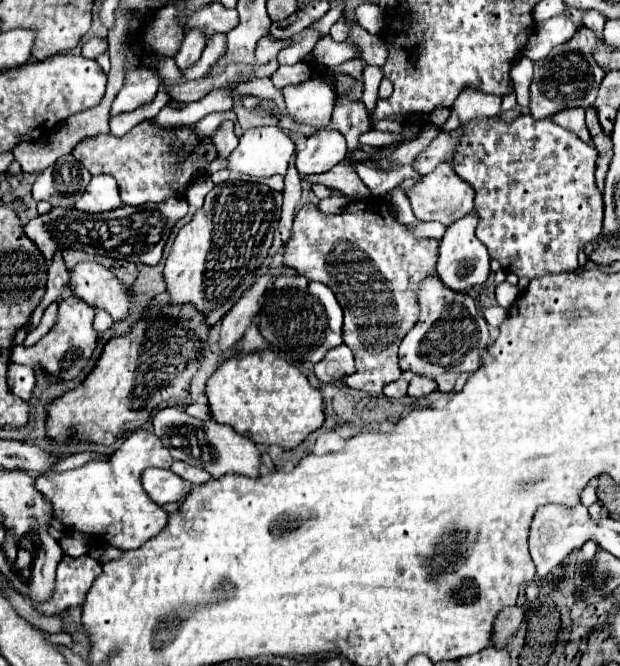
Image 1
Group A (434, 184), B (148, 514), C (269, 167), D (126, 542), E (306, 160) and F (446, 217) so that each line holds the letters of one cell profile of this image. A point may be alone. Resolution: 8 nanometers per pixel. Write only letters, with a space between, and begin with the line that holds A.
A F
B D
C
E

